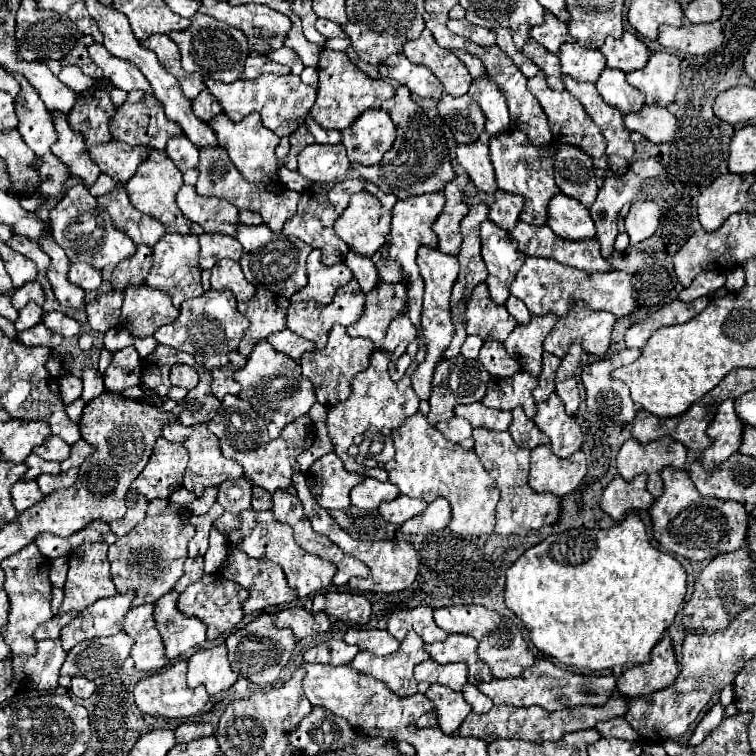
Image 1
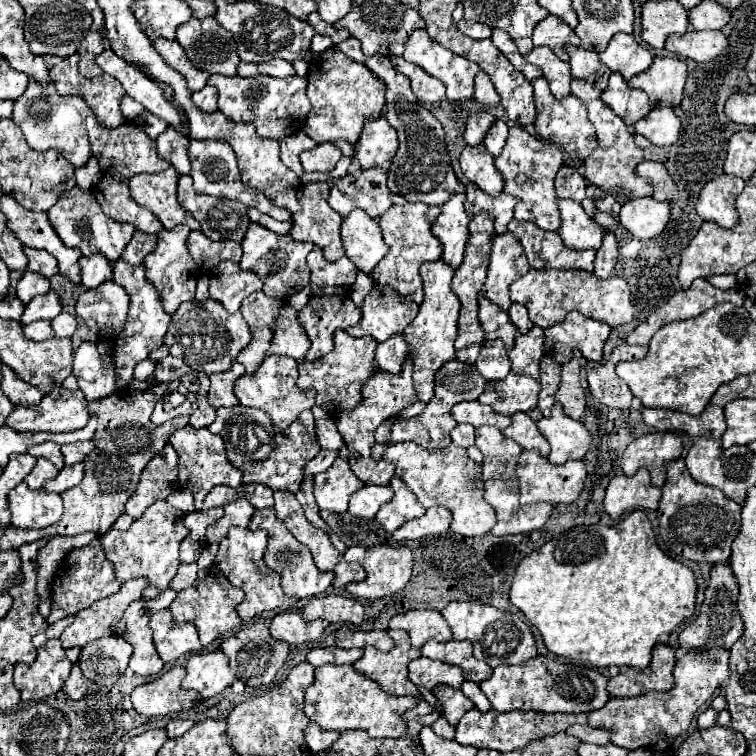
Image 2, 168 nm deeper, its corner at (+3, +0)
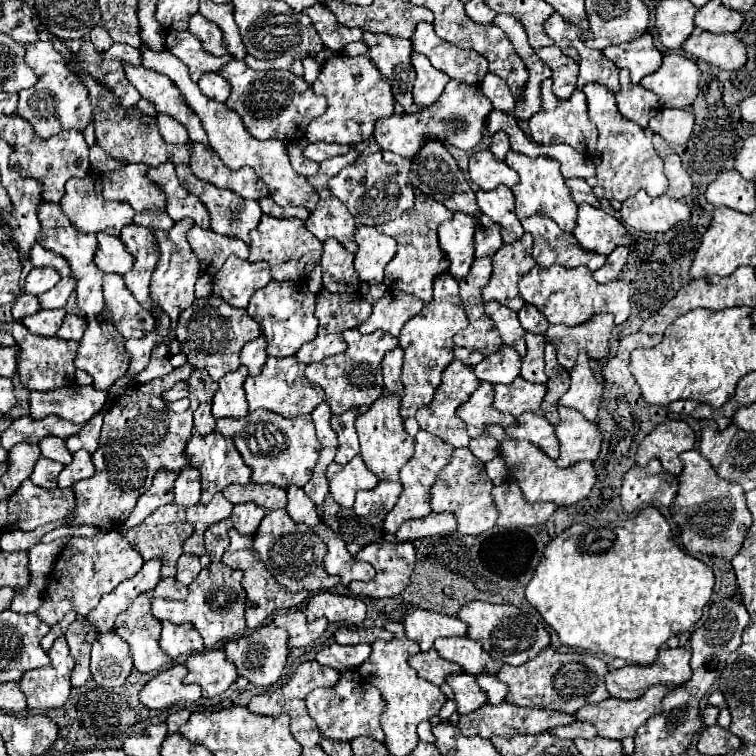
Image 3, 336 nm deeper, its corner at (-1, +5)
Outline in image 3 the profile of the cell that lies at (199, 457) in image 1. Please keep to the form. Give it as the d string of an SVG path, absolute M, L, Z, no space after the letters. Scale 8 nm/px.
M212 432L208 436L192 436L186 446L186 460L188 466L196 468L202 476L202 504L208 504L214 494L222 492L230 484L248 484L250 482L250 468L244 464L242 456L236 452L234 440L226 438L220 432Z

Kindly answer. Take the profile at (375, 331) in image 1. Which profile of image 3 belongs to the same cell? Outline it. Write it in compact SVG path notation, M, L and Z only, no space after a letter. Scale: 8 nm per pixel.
M388 292L380 302L374 304L372 316L358 326L362 334L372 334L374 330L384 330L398 336L402 326L422 310L424 302L418 296L404 292Z

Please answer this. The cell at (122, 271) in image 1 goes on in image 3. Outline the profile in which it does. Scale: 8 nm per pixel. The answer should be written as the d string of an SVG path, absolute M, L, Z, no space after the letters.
M148 210L148 212L138 212L134 216L134 222L138 226L148 226L152 230L170 230L174 220L168 216L166 210Z

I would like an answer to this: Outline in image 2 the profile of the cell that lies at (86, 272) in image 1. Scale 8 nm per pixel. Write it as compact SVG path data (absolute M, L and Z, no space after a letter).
M100 253L90 255L90 257L80 257L78 265L80 265L80 277L82 277L80 285L84 289L96 289L104 281L112 279L112 265Z

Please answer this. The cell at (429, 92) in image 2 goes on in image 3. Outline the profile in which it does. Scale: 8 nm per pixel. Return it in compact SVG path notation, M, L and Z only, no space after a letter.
M414 52L412 64L414 64L414 70L416 70L412 98L414 98L414 104L426 108L440 98L440 94L444 92L444 86L448 84L450 78L444 72L432 68L430 60L424 54Z

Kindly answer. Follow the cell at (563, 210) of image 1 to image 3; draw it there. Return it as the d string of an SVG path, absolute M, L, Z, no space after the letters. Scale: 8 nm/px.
M588 204L578 206L578 224L574 230L578 244L584 250L608 256L618 246L630 246L632 236L614 216Z

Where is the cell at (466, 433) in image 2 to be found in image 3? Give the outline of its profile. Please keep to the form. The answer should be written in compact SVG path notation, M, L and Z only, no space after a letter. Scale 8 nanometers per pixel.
M480 436L480 438L474 438L468 446L472 450L472 454L480 460L480 462L488 462L492 458L498 456L498 448L500 448L500 442L498 440L492 440L492 436Z

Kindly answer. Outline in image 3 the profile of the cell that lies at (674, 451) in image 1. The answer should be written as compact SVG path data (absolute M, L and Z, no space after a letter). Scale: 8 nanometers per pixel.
M668 420L656 426L640 444L636 454L636 464L646 466L652 458L658 458L670 474L678 476L682 472L680 454L684 450L692 450L696 444L694 430L682 420Z

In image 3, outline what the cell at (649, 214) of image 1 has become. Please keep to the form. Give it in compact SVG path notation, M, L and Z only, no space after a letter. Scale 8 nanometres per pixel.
M640 190L622 204L620 216L634 230L668 232L676 222L690 218L690 208L684 200L674 200L670 196L652 198Z

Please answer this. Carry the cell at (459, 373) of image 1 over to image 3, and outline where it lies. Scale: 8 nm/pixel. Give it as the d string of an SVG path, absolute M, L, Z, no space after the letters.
M458 360L450 362L450 366L448 366L448 368L444 370L444 374L442 374L442 384L440 384L440 388L434 392L432 404L428 404L426 408L420 408L420 410L416 412L416 420L420 422L420 428L426 430L426 432L430 432L430 434L434 434L434 436L438 436L438 438L444 440L446 444L452 444L454 448L464 448L464 446L468 446L470 436L468 436L468 432L466 432L466 424L456 416L456 408L458 408L462 402L466 402L478 386L480 386L480 380L474 376L474 370L472 370L472 368L464 366L464 364L458 362Z

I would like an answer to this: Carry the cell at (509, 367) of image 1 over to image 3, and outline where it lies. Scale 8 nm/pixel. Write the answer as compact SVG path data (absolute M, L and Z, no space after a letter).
M502 346L494 356L484 358L478 366L474 366L474 374L478 380L490 384L510 384L520 374L522 358L510 346Z

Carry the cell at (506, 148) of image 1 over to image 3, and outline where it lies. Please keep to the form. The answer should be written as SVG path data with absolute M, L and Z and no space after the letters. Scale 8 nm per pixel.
M508 152L508 158L506 158L506 164L510 168L514 168L520 176L520 182L512 188L514 196L516 196L516 218L518 220L524 220L528 216L534 216L534 214L540 214L540 216L548 216L552 218L562 230L566 232L574 232L576 228L576 204L568 192L568 186L566 186L566 180L564 176L560 174L560 166L556 160L552 158L528 158L524 154L518 154L518 152Z

